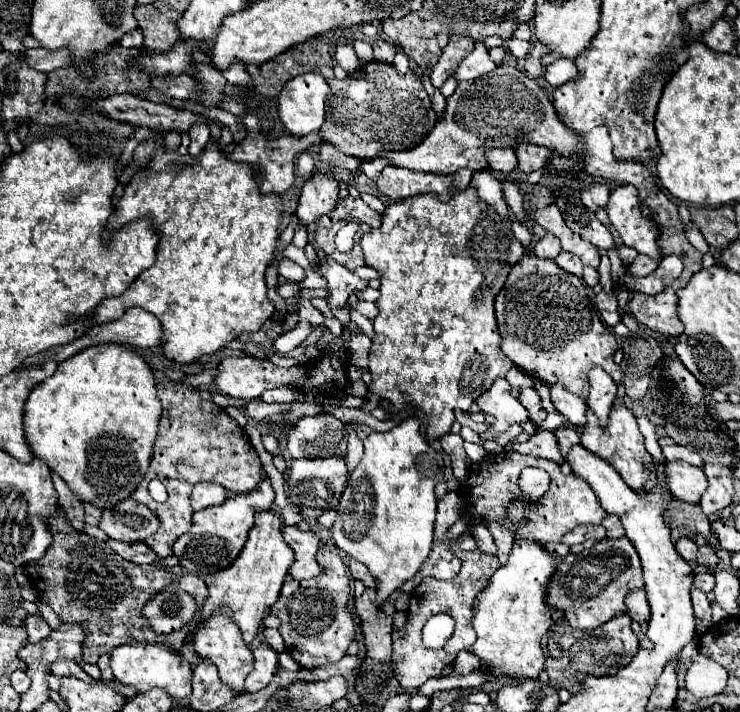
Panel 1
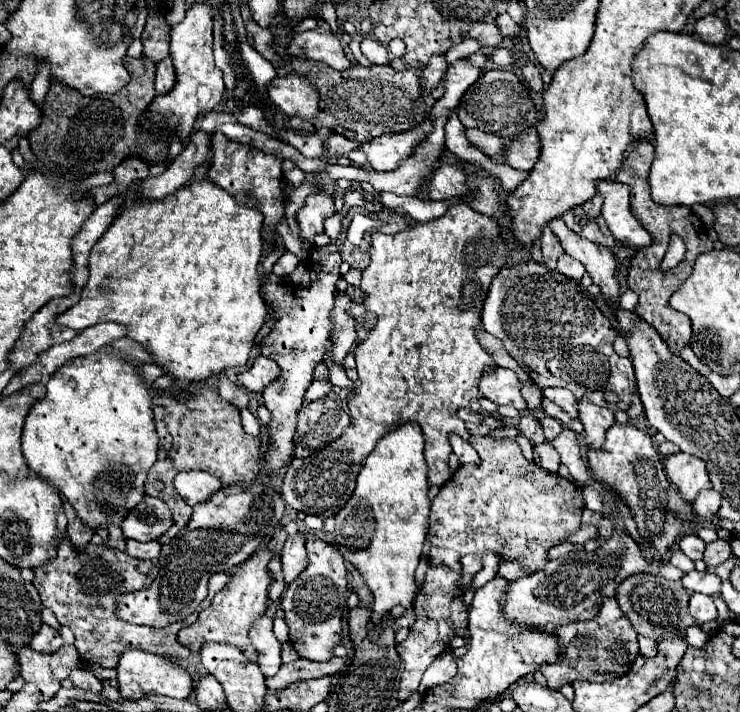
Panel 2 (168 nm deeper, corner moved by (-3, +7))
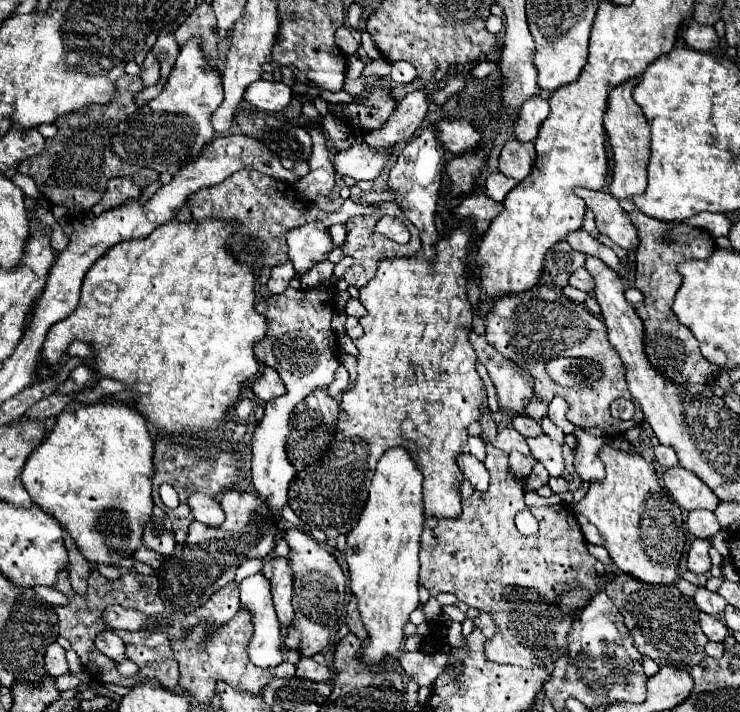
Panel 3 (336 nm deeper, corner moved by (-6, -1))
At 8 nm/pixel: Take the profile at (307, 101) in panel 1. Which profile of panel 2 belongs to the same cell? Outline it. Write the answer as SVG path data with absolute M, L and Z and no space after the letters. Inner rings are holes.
M296 73L286 77L274 77L268 85L268 97L290 117L298 115L306 121L312 121L316 117L318 93L304 77Z

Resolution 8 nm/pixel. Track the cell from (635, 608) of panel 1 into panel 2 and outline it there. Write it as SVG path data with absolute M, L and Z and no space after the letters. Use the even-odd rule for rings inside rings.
M632 575L628 579L624 579L624 583L620 583L618 591L616 591L616 601L620 605L620 609L624 611L626 619L632 623L634 631L638 635L650 637L654 641L666 639L666 637L676 637L682 635L684 631L692 625L696 625L696 619L690 615L688 611L688 601L690 595L688 591L682 587L680 581L668 581L656 575Z

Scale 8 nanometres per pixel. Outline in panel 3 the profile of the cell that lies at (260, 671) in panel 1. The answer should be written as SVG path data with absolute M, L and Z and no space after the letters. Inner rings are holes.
M263 573L251 575L251 577L247 577L247 579L243 579L239 583L241 607L247 607L253 613L253 625L255 625L253 637L251 637L251 641L247 645L247 653L249 653L249 659L257 667L261 667L261 669L275 669L283 661L283 651L281 651L281 625L279 625L277 615L275 615L275 607L273 607L273 601L271 601L269 587L271 585L263 577Z

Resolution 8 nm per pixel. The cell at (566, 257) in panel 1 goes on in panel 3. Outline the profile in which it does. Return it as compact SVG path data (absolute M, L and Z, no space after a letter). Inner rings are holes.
M579 267L577 271L571 273L569 277L569 285L581 291L593 291L593 283L591 283L591 275L587 275L587 271L583 267Z

